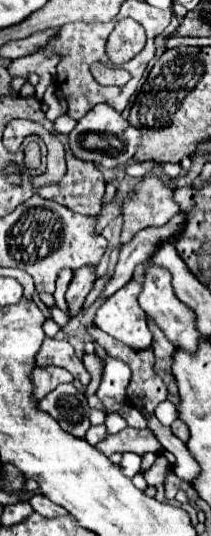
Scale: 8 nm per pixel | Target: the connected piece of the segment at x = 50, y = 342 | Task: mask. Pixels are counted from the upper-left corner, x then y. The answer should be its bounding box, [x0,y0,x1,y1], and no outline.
[37,338,89,384]

